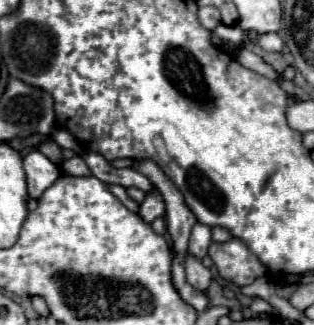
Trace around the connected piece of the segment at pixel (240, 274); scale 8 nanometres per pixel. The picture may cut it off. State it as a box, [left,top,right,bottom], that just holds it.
[209,237,269,287]

